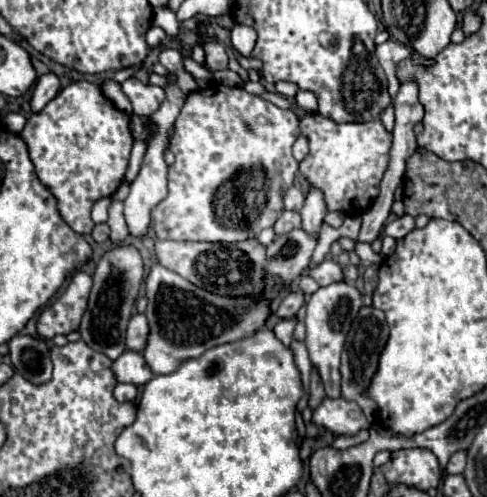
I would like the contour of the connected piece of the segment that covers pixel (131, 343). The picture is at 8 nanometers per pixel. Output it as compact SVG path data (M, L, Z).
M136 313L130 323L128 323L128 331L126 331L126 347L132 351L142 351L146 345L146 317L142 313Z

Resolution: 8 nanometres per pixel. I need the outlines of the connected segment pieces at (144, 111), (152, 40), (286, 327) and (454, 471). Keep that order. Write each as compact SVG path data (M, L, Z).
M134 77L126 79L120 87L122 87L124 95L130 99L136 115L148 117L148 115L154 113L154 111L158 109L158 105L164 101L164 89L162 89L162 87L144 85L144 83L140 83L138 79L134 79Z
M151 26L147 31L145 38L149 47L155 47L166 38L166 33L160 27Z
M282 319L276 327L274 327L274 335L288 347L292 343L292 333L294 333L294 321L290 319Z
M456 451L446 465L446 473L448 475L458 475L458 473L464 471L464 465L466 465L466 451Z

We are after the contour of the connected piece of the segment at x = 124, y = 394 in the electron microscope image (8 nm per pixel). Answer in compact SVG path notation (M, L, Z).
M118 383L114 389L114 399L116 401L134 401L136 399L138 389L134 385L126 385L126 383Z

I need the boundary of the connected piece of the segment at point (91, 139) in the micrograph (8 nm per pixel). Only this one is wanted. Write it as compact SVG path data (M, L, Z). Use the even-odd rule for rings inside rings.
M78 81L78 83L64 87L56 95L56 99L52 99L42 111L34 113L28 119L20 137L28 147L28 155L34 163L34 171L40 183L54 195L62 219L76 233L82 233L82 235L90 233L90 229L94 227L90 219L90 209L94 201L102 197L110 197L118 189L126 173L130 149L134 143L134 139L130 137L130 117L122 113L120 109L116 109L110 101L106 101L98 85L88 83L88 81Z

